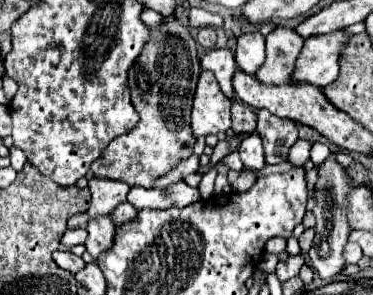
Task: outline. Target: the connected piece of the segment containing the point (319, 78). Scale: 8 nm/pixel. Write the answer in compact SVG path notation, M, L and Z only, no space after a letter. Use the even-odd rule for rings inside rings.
M332 32L322 36L310 36L298 56L294 78L296 82L310 82L318 86L332 84L338 76L338 52L350 38L350 32Z

